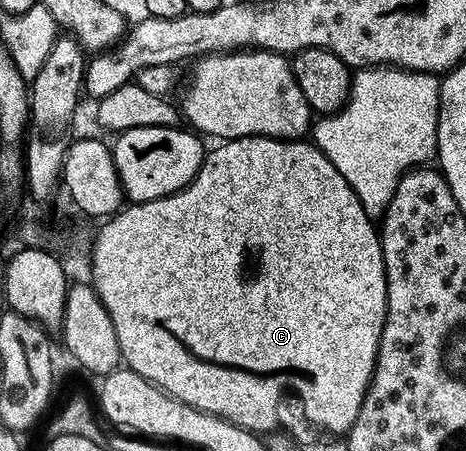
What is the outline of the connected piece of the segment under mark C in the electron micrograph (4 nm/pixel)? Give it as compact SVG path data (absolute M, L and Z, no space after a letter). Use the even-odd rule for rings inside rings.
M245 136L219 143L205 153L196 178L176 194L152 202L131 203L114 213L92 240L91 274L94 293L112 318L125 367L174 396L180 402L255 434L275 431L278 403L291 392L306 407L306 416L326 434L346 434L360 414L364 394L376 366L380 338L386 321L386 267L380 232L365 213L352 186L325 154L309 139L277 140Z

